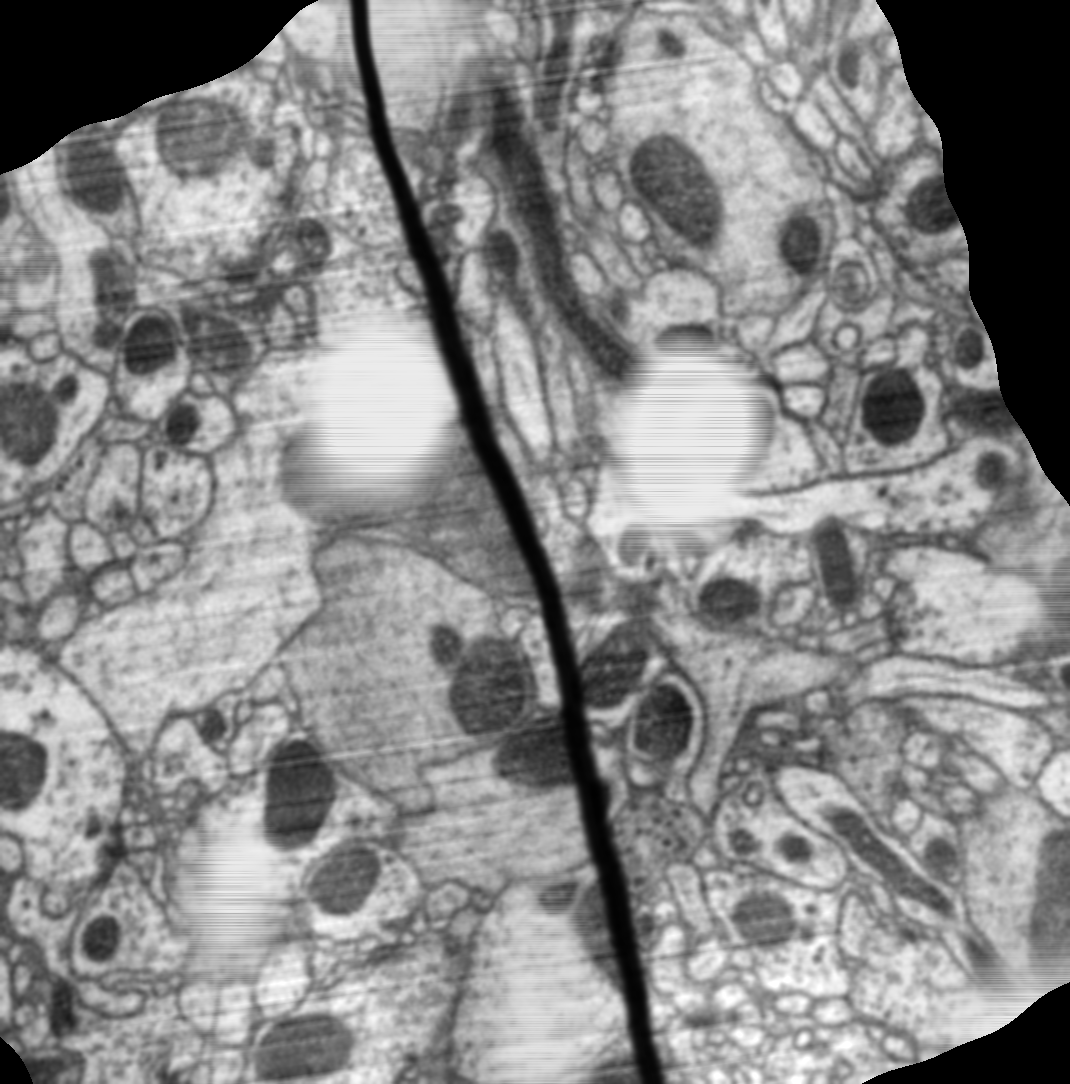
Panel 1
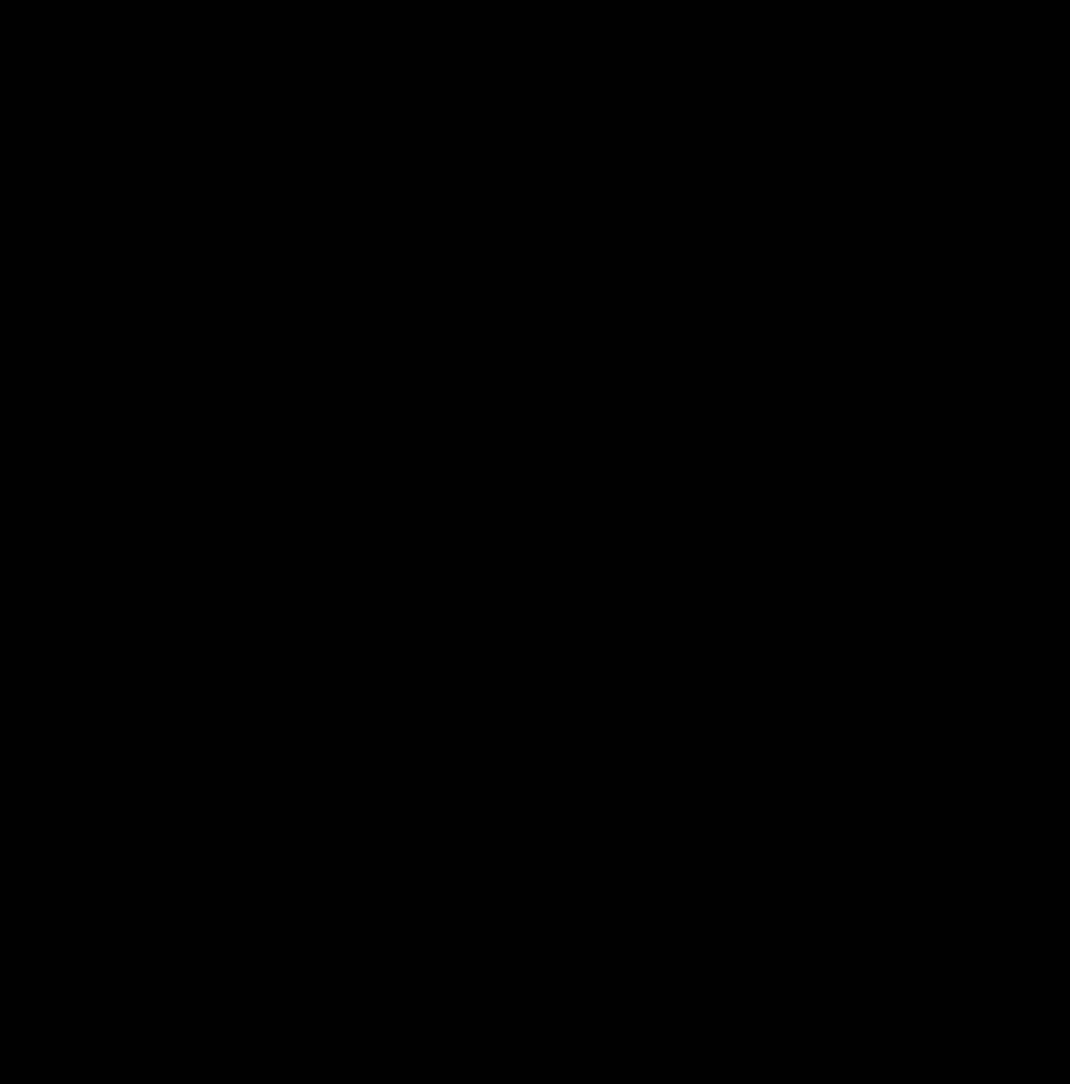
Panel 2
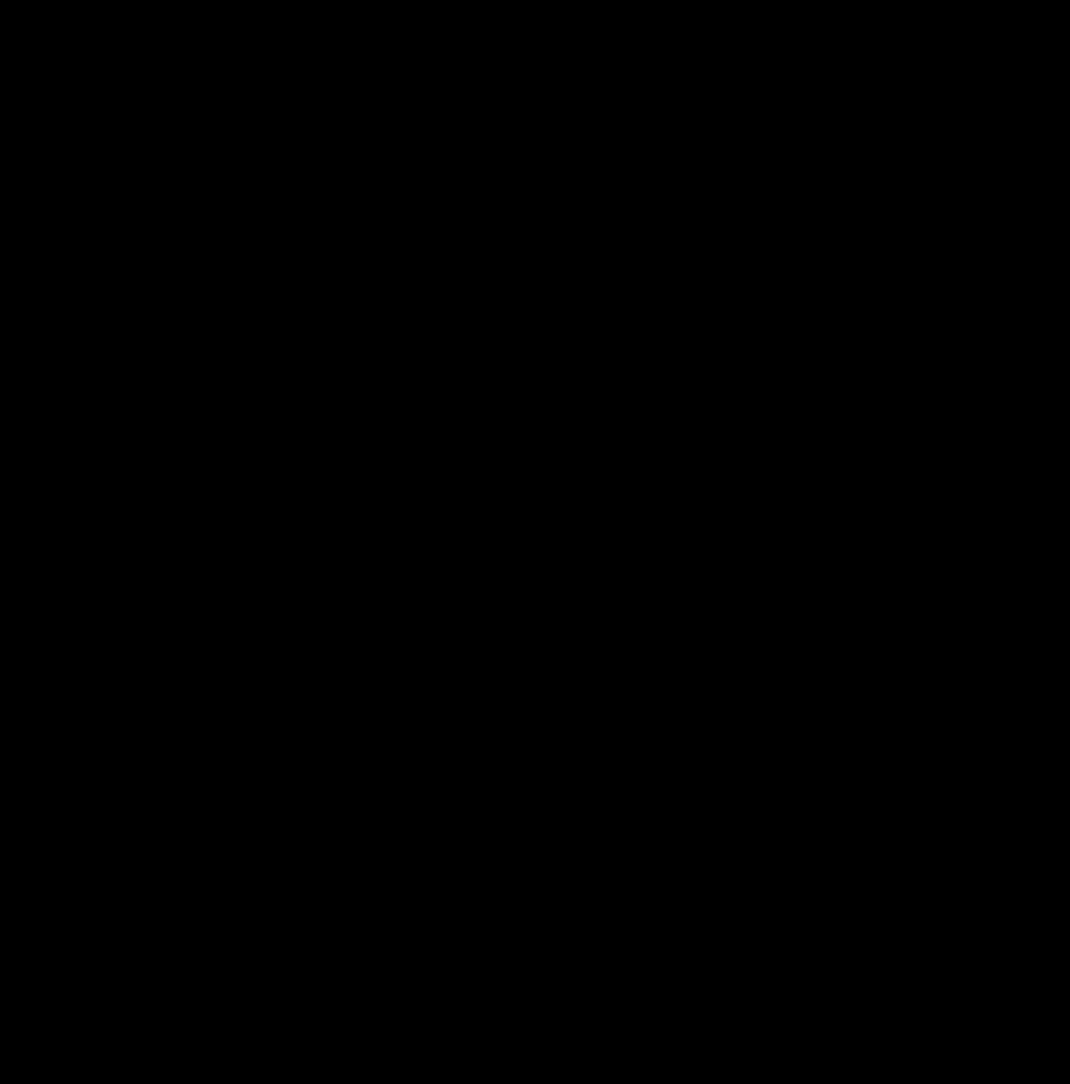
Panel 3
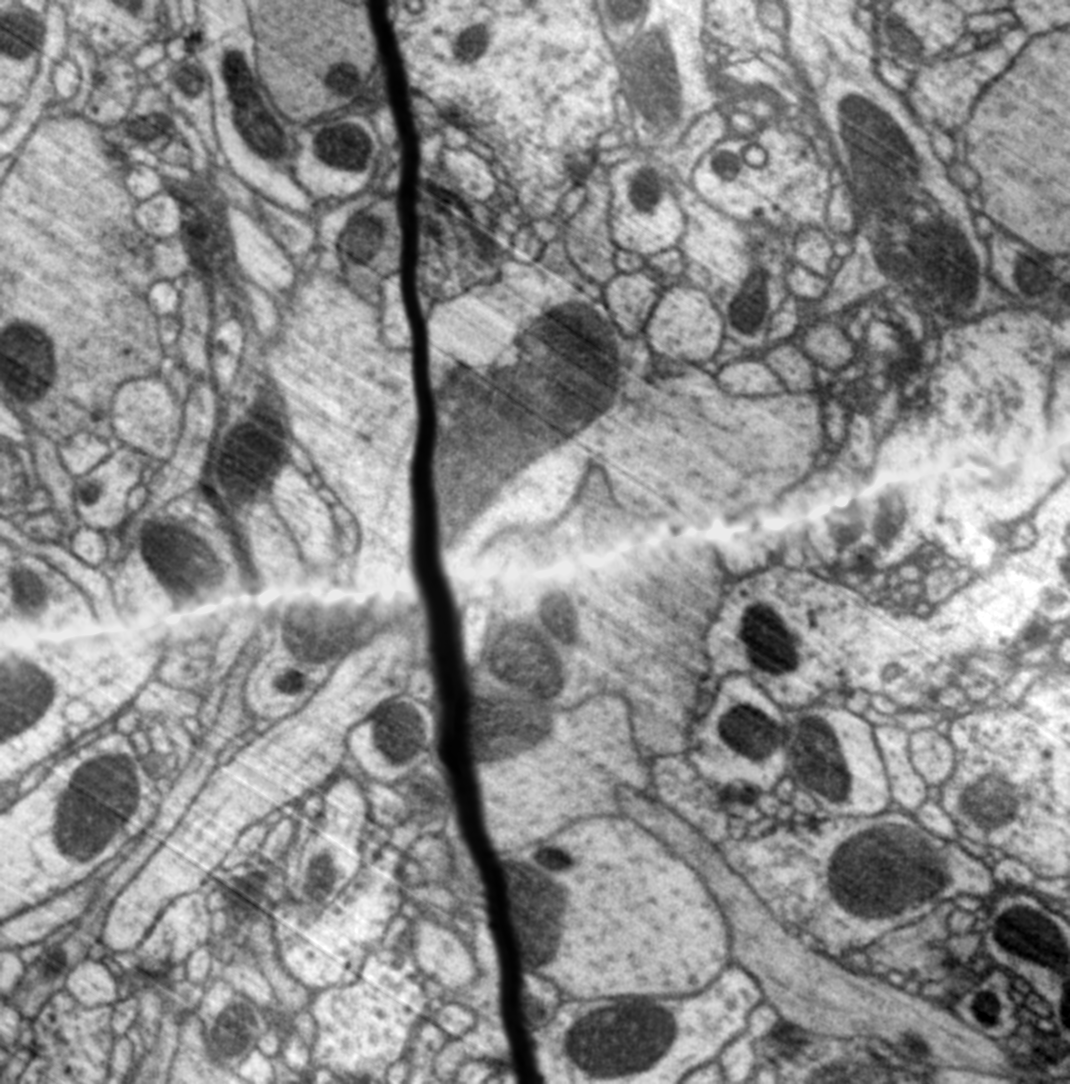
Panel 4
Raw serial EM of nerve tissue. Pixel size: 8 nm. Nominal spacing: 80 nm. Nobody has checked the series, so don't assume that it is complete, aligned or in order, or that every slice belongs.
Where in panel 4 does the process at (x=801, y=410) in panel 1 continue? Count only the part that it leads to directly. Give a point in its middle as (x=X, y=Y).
(x=90, y=547)

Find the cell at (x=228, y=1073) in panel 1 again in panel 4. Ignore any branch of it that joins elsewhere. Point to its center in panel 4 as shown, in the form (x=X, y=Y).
(x=931, y=816)

